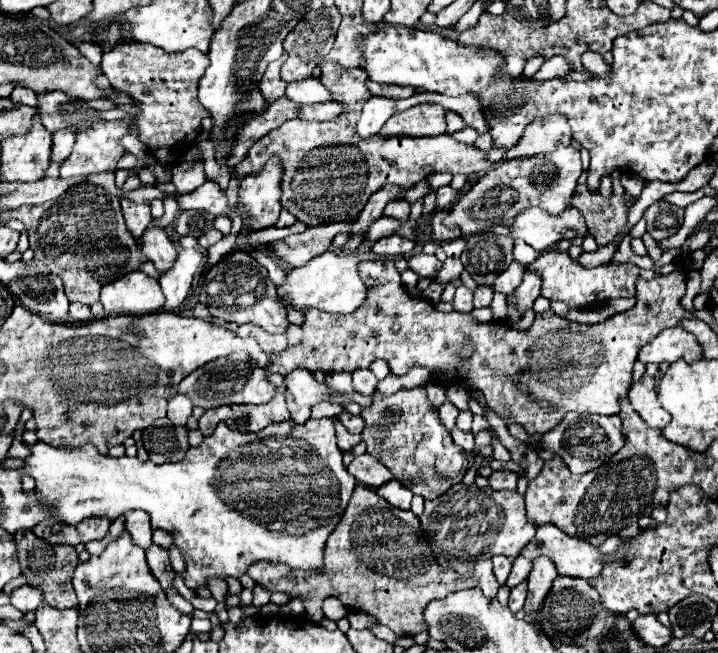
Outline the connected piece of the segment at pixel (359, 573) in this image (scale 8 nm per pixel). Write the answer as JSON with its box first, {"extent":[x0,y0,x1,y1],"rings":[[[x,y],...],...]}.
{"extent":[248,485,500,637],"rings":[[[360,485],[354,489],[340,523],[326,541],[322,569],[302,571],[290,569],[284,563],[256,561],[248,567],[248,575],[256,583],[262,583],[268,591],[284,591],[290,597],[300,597],[312,623],[320,623],[324,619],[322,601],[326,597],[336,597],[346,609],[364,611],[390,627],[396,635],[408,637],[426,631],[422,609],[432,599],[442,599],[448,595],[454,581],[474,583],[487,597],[496,597],[500,587],[492,573],[492,561],[476,563],[472,575],[466,577],[456,575],[456,571],[440,571],[420,529],[418,517],[412,511],[392,507],[388,501],[380,499],[376,491]]]}

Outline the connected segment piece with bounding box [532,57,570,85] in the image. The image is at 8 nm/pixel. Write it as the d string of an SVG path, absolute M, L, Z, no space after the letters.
M552 57L552 61L546 61L546 63L538 69L538 73L532 77L532 81L534 81L536 85L540 85L540 83L544 83L544 81L550 81L550 79L556 79L556 77L564 77L568 71L570 71L568 63L564 63L560 57Z

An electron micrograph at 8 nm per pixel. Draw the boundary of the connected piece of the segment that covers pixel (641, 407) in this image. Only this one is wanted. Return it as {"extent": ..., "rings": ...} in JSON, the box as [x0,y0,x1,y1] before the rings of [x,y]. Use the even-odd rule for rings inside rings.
{"extent":[627,375,671,428],"rings":[[[644,375],[640,383],[644,383],[644,385],[630,387],[627,394],[630,403],[648,427],[664,428],[671,421],[671,415],[658,401],[656,389],[654,389],[654,379]],[[646,385],[650,385],[650,387],[646,387]]]}

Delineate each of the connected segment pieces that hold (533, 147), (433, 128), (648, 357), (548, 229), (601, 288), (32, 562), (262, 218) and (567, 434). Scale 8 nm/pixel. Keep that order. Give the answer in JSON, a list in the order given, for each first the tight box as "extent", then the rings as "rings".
[{"extent":[505,115,572,159],"rings":[[[548,115],[538,117],[530,125],[527,125],[522,138],[505,153],[505,159],[516,159],[516,157],[532,157],[538,153],[552,151],[556,143],[570,145],[572,131],[570,125],[566,125],[564,115]]]},{"extent":[380,105,446,137],"rings":[[[416,105],[398,115],[392,115],[380,129],[382,137],[408,135],[408,137],[428,137],[446,133],[446,111],[440,105]]]},{"extent":[638,327,702,365],"rings":[[[672,327],[672,329],[660,331],[660,335],[656,339],[652,339],[650,343],[646,343],[638,353],[638,359],[644,365],[674,363],[676,359],[694,361],[698,357],[702,357],[700,343],[696,341],[696,337],[692,333],[684,331],[682,327]]]},{"extent":[510,207,586,251],"rings":[[[532,207],[514,217],[514,223],[510,225],[510,237],[514,241],[526,241],[536,251],[544,251],[562,239],[564,229],[574,229],[578,235],[586,235],[586,223],[578,209],[568,207],[560,215],[550,215]]]},{"extent":[532,251,640,307],"rings":[[[546,251],[534,263],[532,269],[542,275],[542,295],[548,299],[566,301],[570,307],[586,307],[598,301],[610,301],[620,297],[634,297],[634,281],[640,273],[636,265],[600,265],[594,269],[580,267],[568,253]]]},{"extent":[16,531,78,609],"rings":[[[18,531],[16,535],[16,549],[18,559],[22,565],[22,575],[28,579],[32,587],[38,587],[42,591],[44,603],[56,609],[70,609],[76,607],[76,593],[72,589],[72,571],[78,565],[78,555],[72,545],[50,545],[42,543],[32,531]]]},{"extent":[238,155,284,229],"rings":[[[272,155],[262,171],[252,173],[242,179],[238,197],[248,213],[250,229],[272,227],[282,211],[280,195],[282,195],[282,175],[284,167],[278,155]]]},{"extent":[540,413,624,473],"rings":[[[568,413],[556,427],[546,431],[540,439],[546,451],[552,451],[568,463],[570,471],[584,473],[604,465],[624,445],[622,421],[618,415],[592,415],[592,413]]]}]

